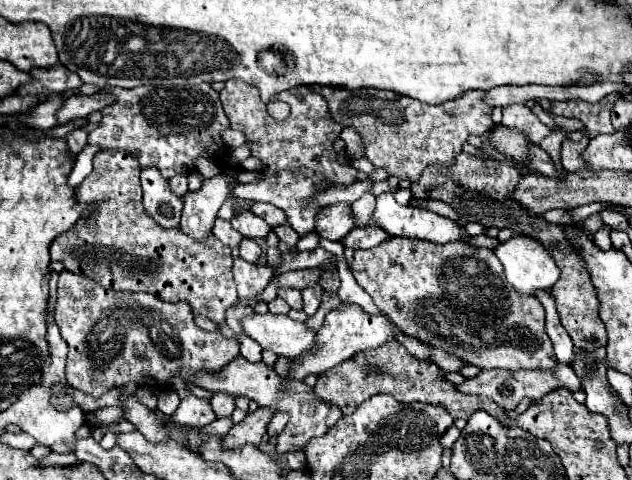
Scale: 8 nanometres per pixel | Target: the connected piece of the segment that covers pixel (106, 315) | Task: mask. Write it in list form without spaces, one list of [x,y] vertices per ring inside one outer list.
[[[67,270],[59,274],[55,324],[69,344],[67,382],[95,398],[127,382],[147,386],[153,378],[153,384],[169,384],[173,370],[191,384],[195,372],[219,372],[239,354],[237,338],[205,332],[195,324],[189,302],[163,302],[147,292],[111,292]]]

